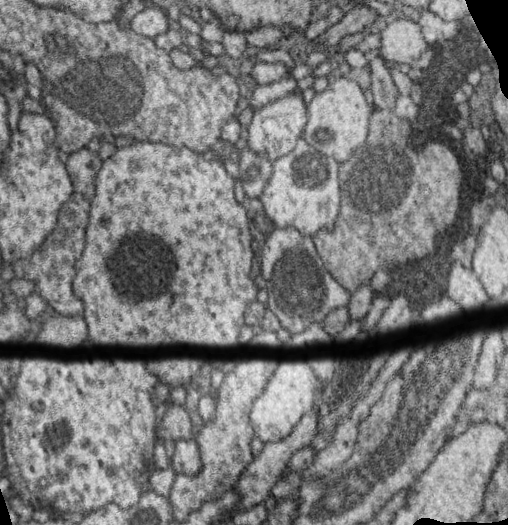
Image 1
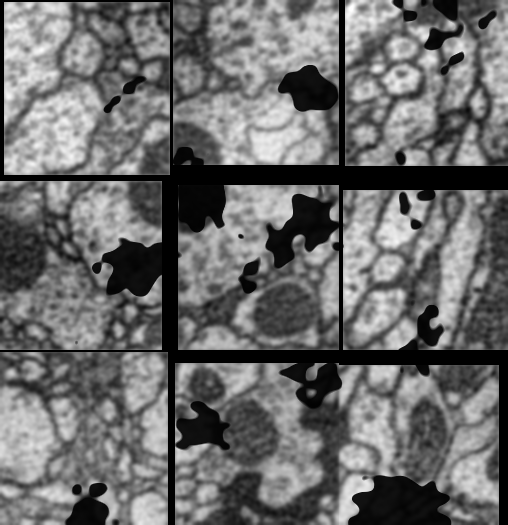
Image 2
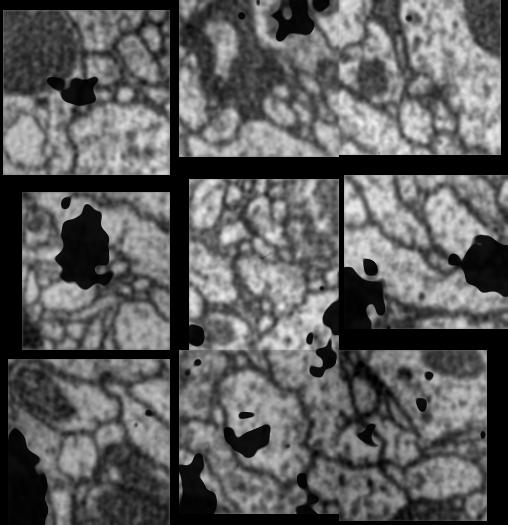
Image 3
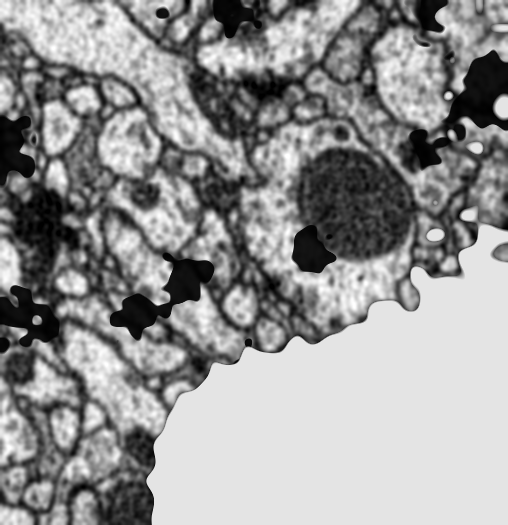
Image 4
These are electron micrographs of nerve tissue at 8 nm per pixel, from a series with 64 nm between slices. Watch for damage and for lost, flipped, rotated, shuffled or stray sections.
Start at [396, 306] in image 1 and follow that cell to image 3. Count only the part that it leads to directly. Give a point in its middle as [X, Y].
[280, 112]

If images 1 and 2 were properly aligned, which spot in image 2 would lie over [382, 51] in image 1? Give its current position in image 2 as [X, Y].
[144, 495]

